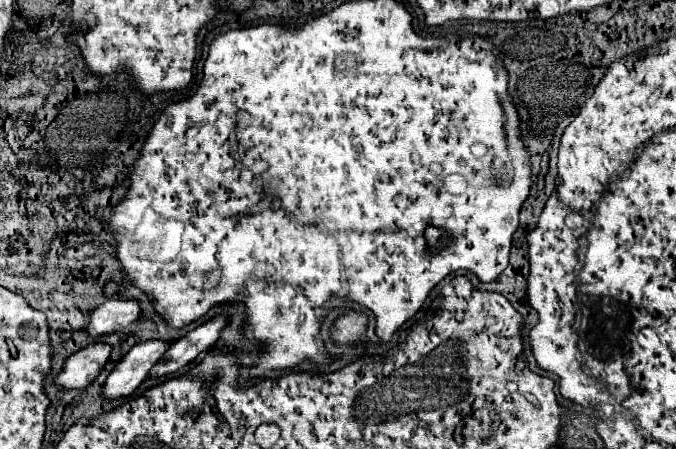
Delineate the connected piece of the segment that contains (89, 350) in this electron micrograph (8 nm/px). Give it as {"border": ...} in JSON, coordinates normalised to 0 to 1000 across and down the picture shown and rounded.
{"border":[[[138,762],[99,797],[93,829],[81,842],[81,855],[93,864],[126,864],[135,855],[161,806],[164,771],[158,762]]]}

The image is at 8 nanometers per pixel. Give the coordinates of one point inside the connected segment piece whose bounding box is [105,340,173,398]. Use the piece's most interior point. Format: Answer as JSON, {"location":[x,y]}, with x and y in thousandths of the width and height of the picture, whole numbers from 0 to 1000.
{"location":[200,815]}

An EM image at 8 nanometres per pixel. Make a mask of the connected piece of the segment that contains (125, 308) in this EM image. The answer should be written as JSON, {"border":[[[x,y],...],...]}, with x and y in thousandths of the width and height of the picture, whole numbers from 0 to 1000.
{"border":[[[170,664],[143,682],[132,708],[129,739],[135,748],[176,739],[209,708],[209,673],[203,664]]]}

